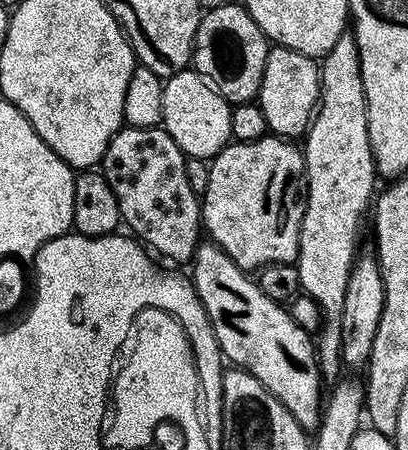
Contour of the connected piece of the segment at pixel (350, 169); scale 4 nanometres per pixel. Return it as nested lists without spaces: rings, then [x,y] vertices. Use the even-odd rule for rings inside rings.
[[[344,33],[332,45],[328,54],[320,60],[322,76],[322,97],[318,100],[318,110],[310,120],[304,136],[304,154],[306,156],[306,208],[304,221],[300,229],[300,249],[296,266],[298,268],[298,286],[305,294],[312,297],[323,316],[330,321],[323,322],[316,335],[318,363],[323,376],[337,376],[343,366],[341,356],[341,325],[338,320],[344,309],[344,295],[348,288],[349,275],[352,273],[356,256],[359,254],[358,230],[362,227],[362,214],[367,214],[375,198],[374,154],[368,137],[368,117],[366,116],[366,94],[360,69],[360,53],[353,34]]]

